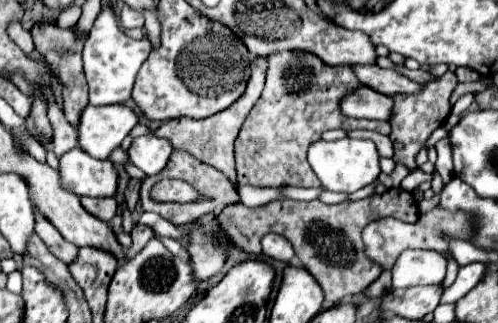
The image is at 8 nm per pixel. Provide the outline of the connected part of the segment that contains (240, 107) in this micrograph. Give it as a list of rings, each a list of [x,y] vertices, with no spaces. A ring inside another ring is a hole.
[[[256,57],[254,59],[254,69],[252,69],[252,77],[248,81],[246,93],[234,103],[230,105],[226,111],[216,113],[212,117],[206,119],[190,119],[190,117],[180,117],[180,119],[172,119],[162,123],[154,133],[158,137],[168,137],[172,141],[172,145],[176,149],[184,149],[188,153],[192,153],[196,159],[200,159],[206,165],[212,165],[214,169],[218,169],[220,173],[224,173],[234,185],[236,185],[236,169],[234,169],[234,141],[238,137],[238,131],[244,123],[244,119],[248,117],[250,109],[254,107],[254,103],[258,101],[262,87],[264,87],[264,75],[266,75],[266,57]]]

